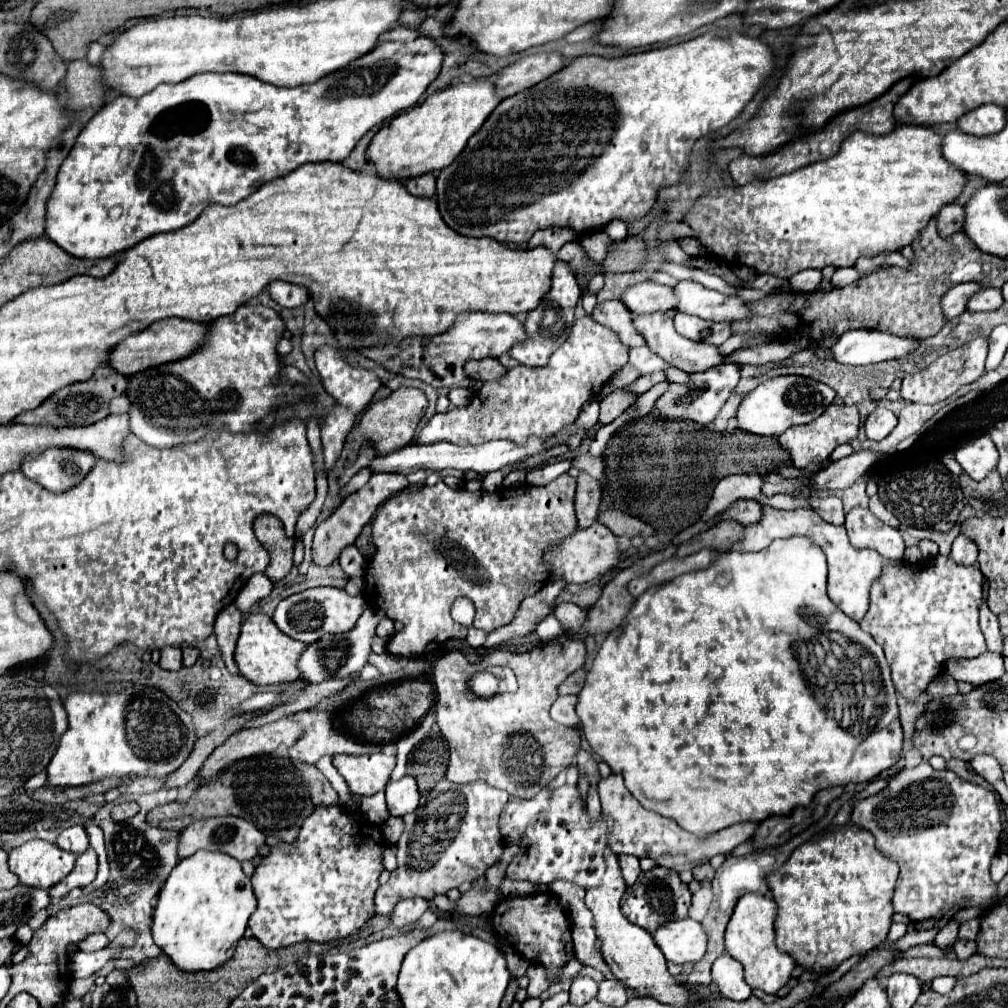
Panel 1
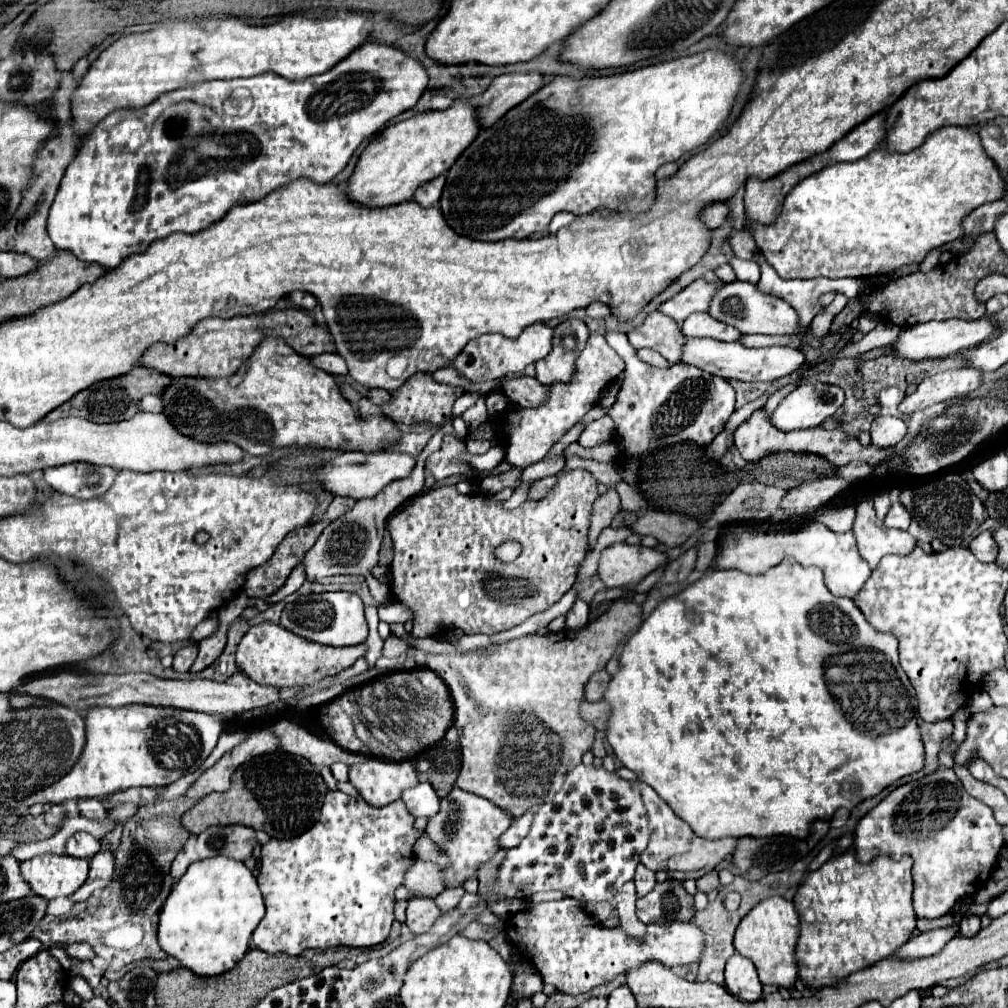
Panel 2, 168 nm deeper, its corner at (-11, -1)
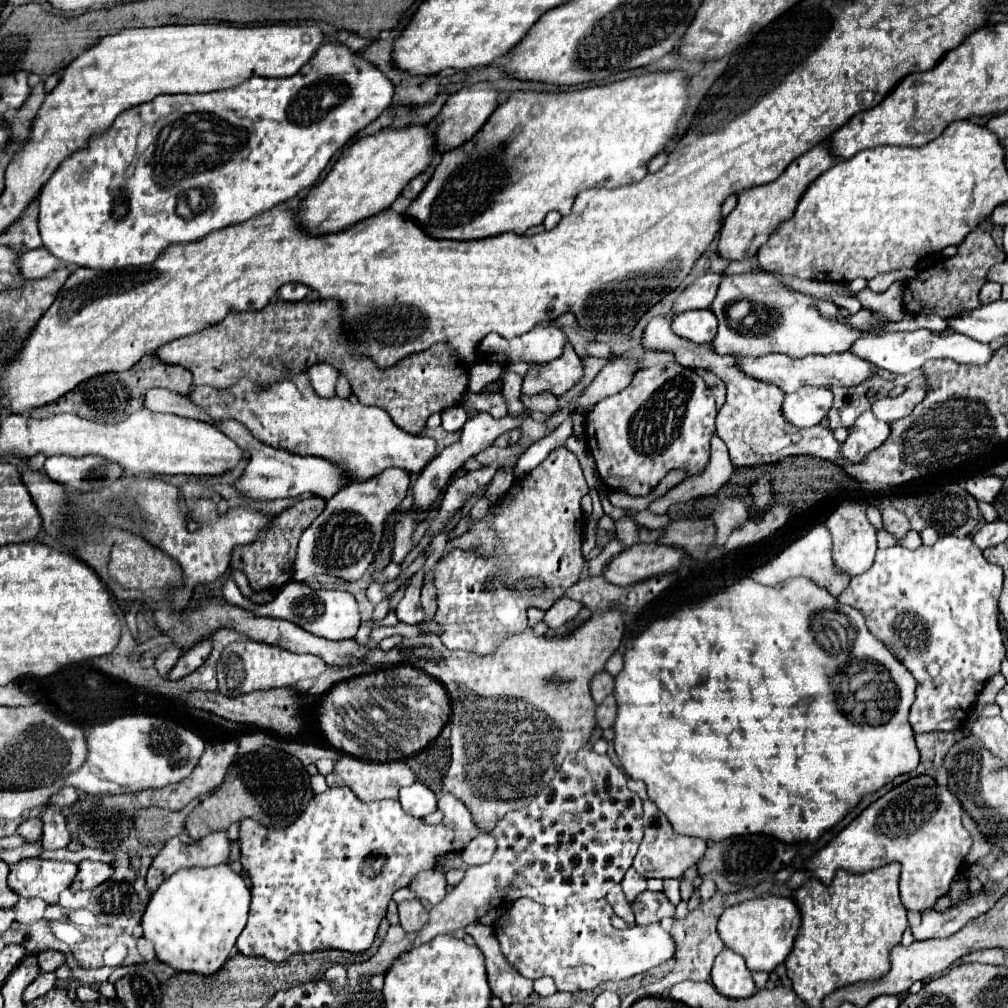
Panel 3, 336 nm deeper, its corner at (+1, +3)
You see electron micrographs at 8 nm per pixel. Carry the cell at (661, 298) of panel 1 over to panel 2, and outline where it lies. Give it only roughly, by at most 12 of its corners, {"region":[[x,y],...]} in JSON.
{"region":[[700,277],[660,311],[678,325],[688,315],[708,311],[718,283]]}

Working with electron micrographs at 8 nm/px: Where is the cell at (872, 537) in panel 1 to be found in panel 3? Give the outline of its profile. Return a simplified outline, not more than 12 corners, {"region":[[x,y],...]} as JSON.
{"region":[[842,503],[828,519],[838,571],[860,575],[876,553],[864,507]]}

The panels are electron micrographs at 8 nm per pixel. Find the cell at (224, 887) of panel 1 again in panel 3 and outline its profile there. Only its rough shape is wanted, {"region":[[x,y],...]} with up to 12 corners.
{"region":[[228,863],[180,869],[142,917],[156,957],[212,975],[250,889]]}

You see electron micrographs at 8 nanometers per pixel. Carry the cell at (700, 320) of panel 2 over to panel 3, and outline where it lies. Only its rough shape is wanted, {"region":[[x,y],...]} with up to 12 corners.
{"region":[[710,309],[674,315],[672,331],[694,343],[714,339],[718,321]]}

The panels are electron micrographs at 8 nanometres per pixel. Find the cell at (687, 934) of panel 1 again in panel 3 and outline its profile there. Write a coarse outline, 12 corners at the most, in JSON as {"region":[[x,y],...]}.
{"region":[[518,899],[492,929],[514,969],[594,989],[674,957],[602,899]]}

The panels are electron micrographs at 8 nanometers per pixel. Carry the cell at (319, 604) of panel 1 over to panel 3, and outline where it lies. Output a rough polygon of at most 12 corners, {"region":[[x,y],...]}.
{"region":[[230,575],[216,595],[254,615],[292,621],[324,639],[352,639],[354,595],[290,581],[256,605]]}

